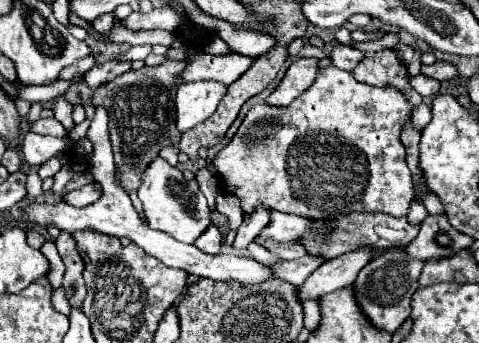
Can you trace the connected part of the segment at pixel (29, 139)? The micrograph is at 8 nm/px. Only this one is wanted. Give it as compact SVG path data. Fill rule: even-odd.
M29 132L21 144L21 156L29 166L41 166L51 156L67 150L69 144L71 144L69 138L47 138Z

